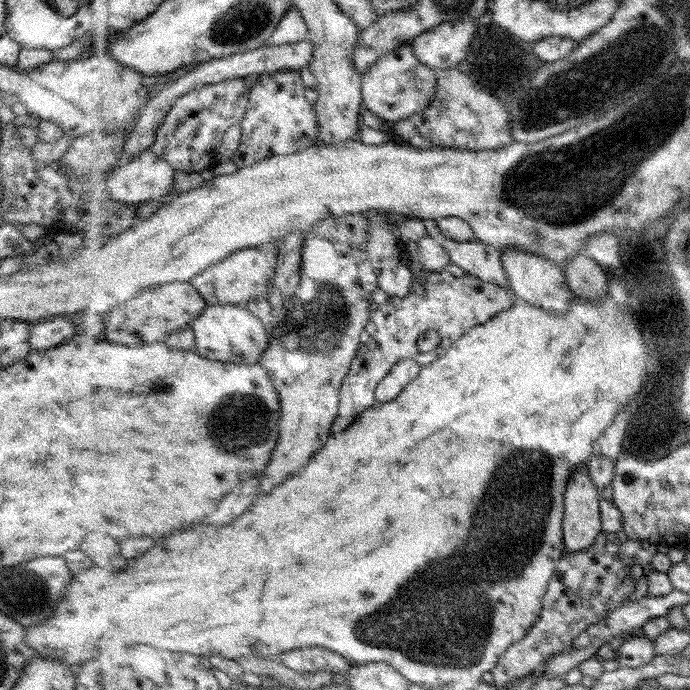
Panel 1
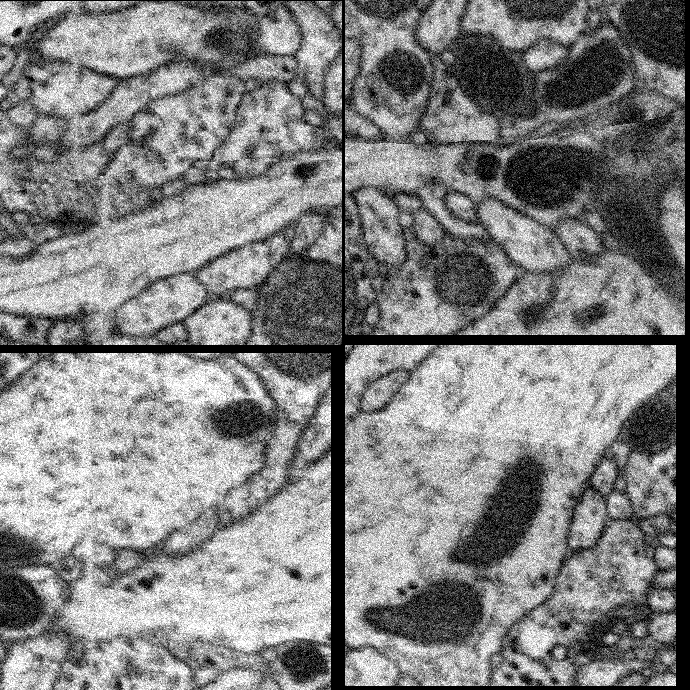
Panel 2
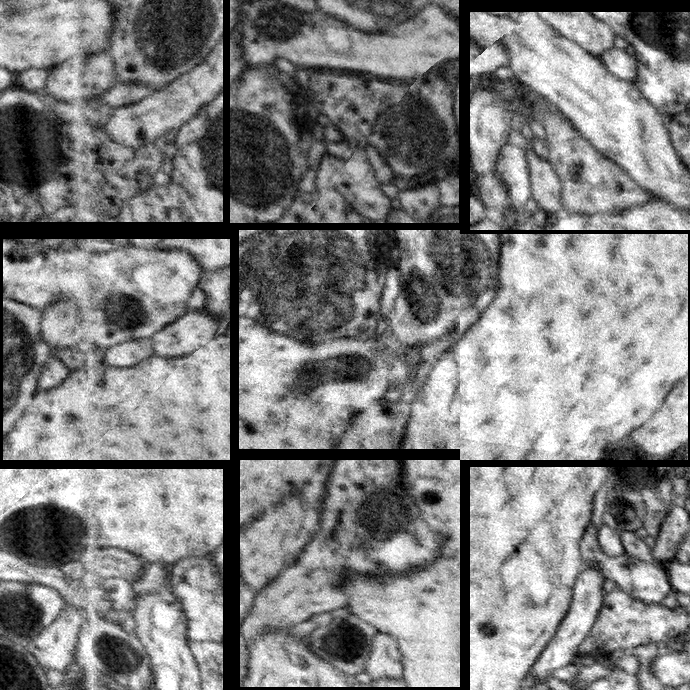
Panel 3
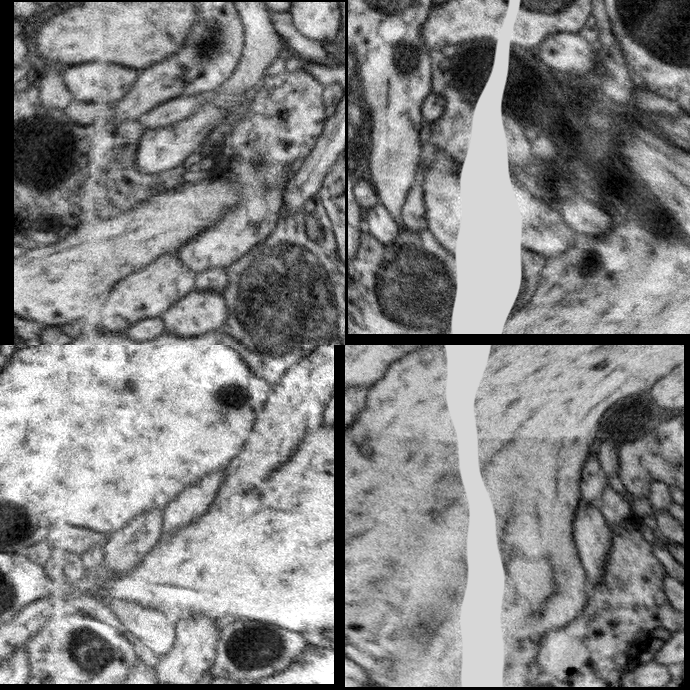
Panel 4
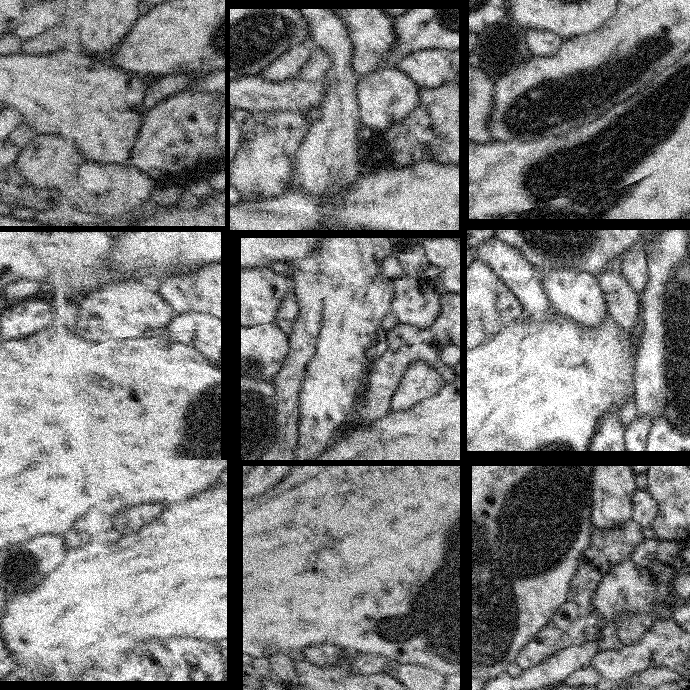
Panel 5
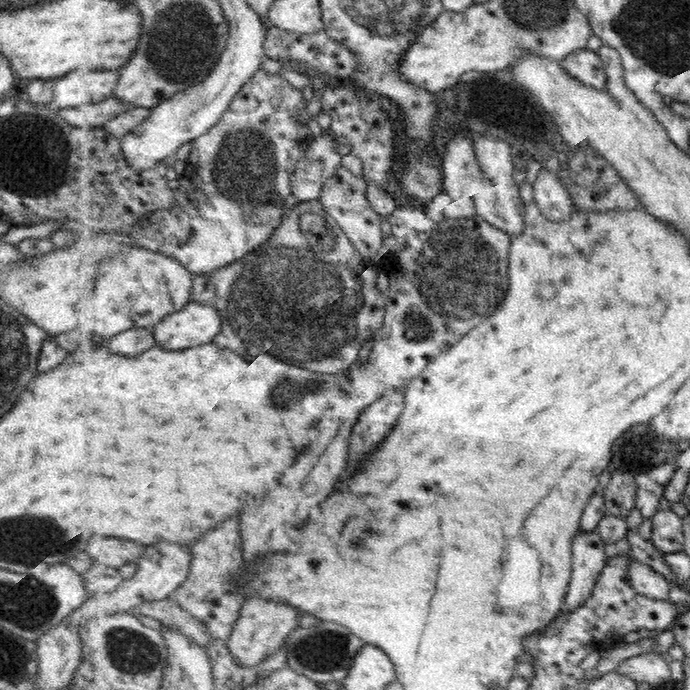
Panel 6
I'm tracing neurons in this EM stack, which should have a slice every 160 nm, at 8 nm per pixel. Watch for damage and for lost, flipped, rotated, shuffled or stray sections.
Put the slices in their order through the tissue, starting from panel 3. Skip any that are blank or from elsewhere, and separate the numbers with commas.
3, 6, 4, 2, 1, 5

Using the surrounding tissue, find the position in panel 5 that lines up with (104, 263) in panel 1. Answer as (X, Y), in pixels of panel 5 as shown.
(71, 255)

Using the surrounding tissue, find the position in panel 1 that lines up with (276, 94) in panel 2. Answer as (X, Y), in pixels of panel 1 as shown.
(284, 79)

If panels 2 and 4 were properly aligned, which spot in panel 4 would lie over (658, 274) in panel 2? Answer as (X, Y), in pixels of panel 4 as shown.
(689, 273)

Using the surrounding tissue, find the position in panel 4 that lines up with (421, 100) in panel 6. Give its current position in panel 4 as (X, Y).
(412, 74)

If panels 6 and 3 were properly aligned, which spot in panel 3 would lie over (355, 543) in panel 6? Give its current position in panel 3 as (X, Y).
(364, 539)

